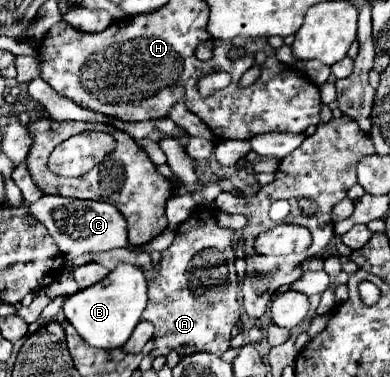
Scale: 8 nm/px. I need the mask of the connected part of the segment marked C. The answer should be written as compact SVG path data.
M43 196L29 206L31 214L49 230L61 254L73 260L87 252L103 252L113 248L125 248L127 242L127 222L123 214L107 202L101 200L75 200L63 196Z

